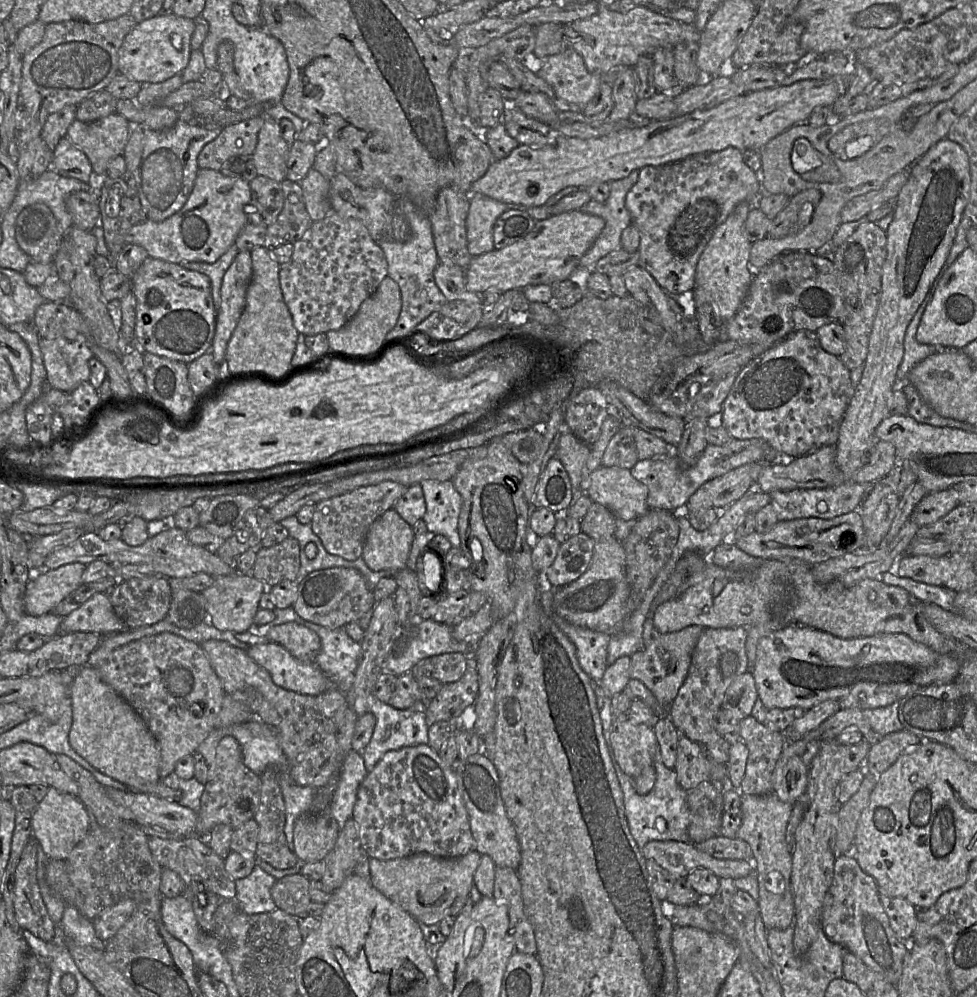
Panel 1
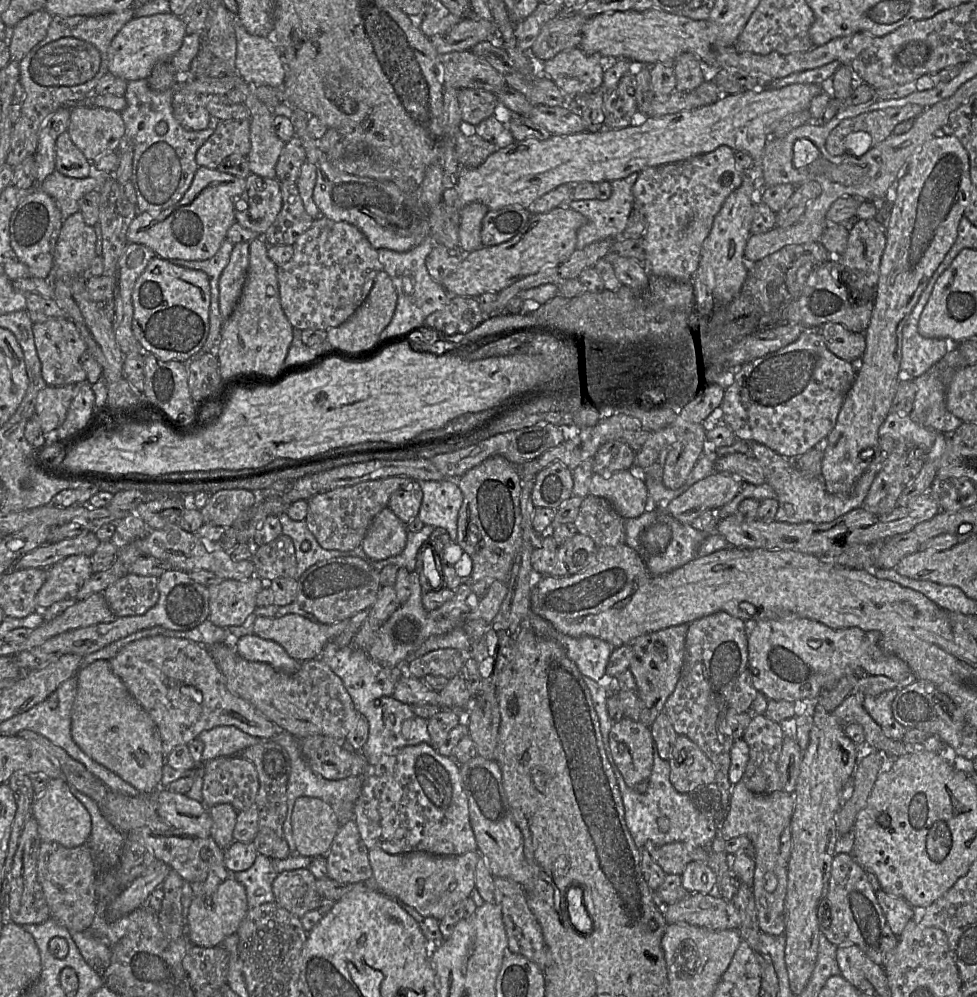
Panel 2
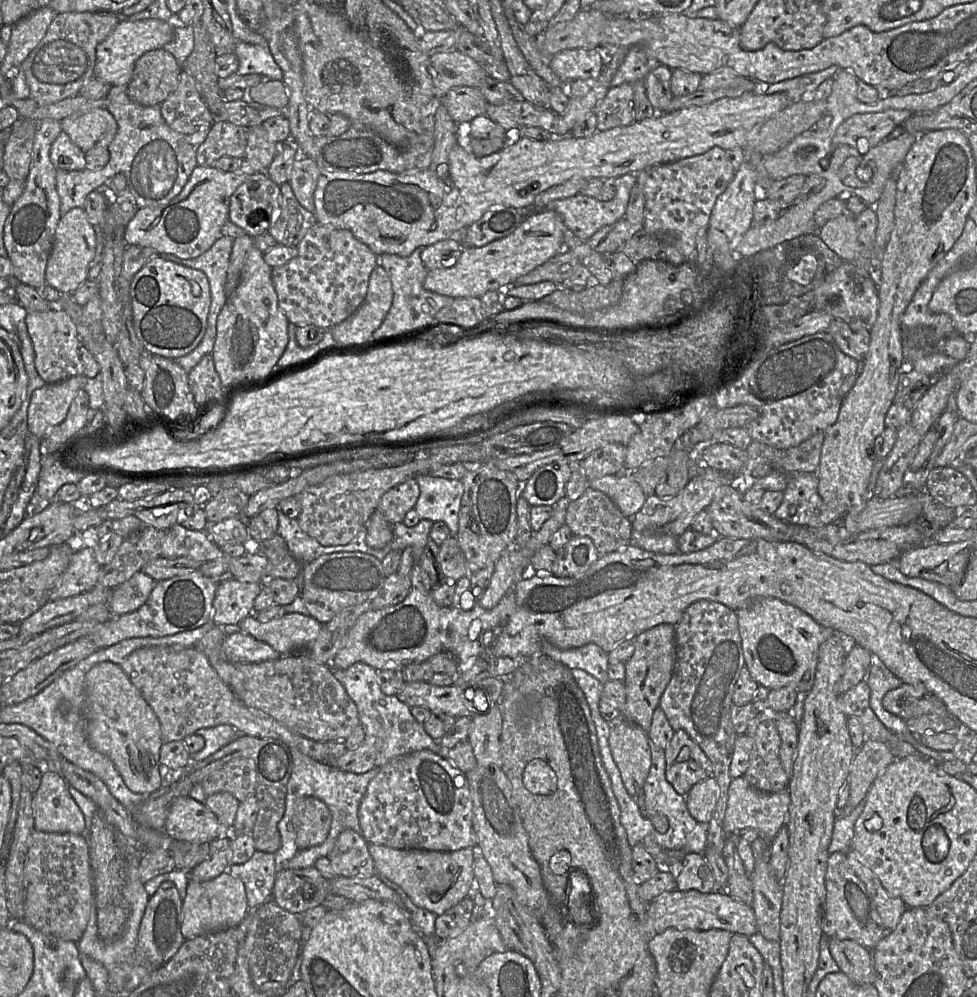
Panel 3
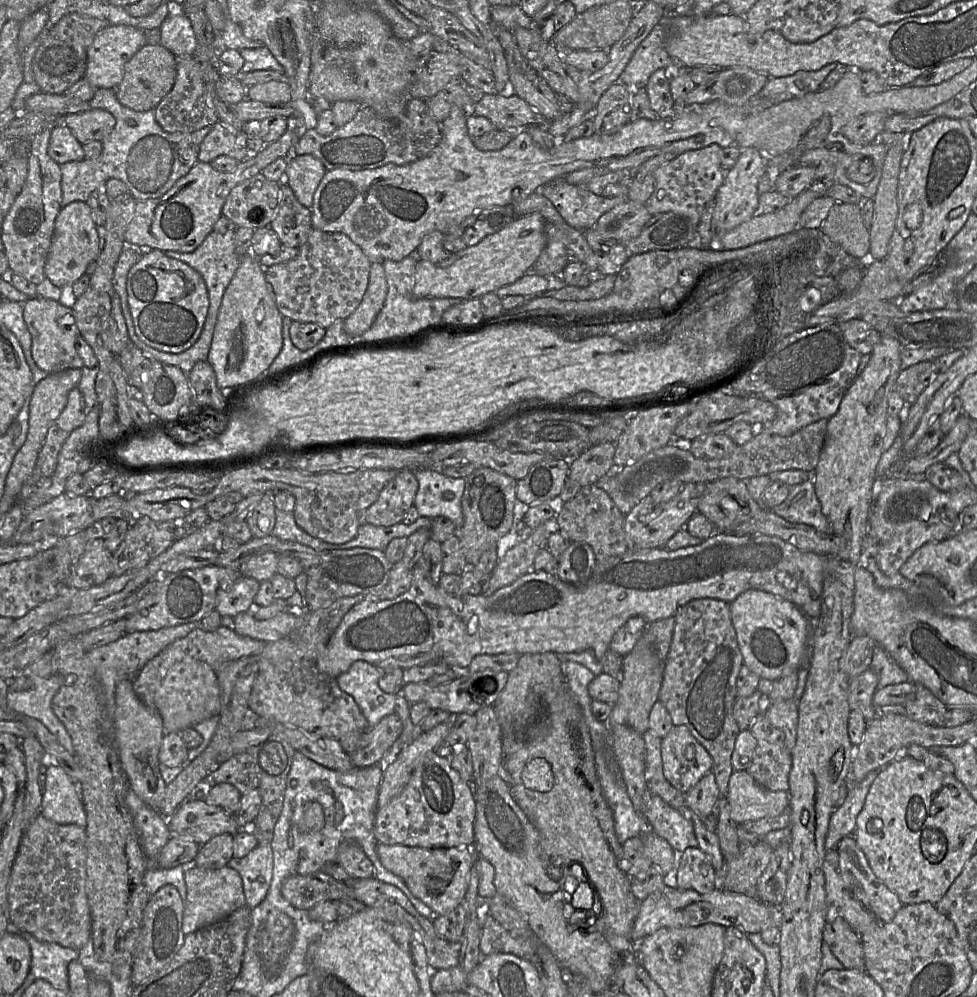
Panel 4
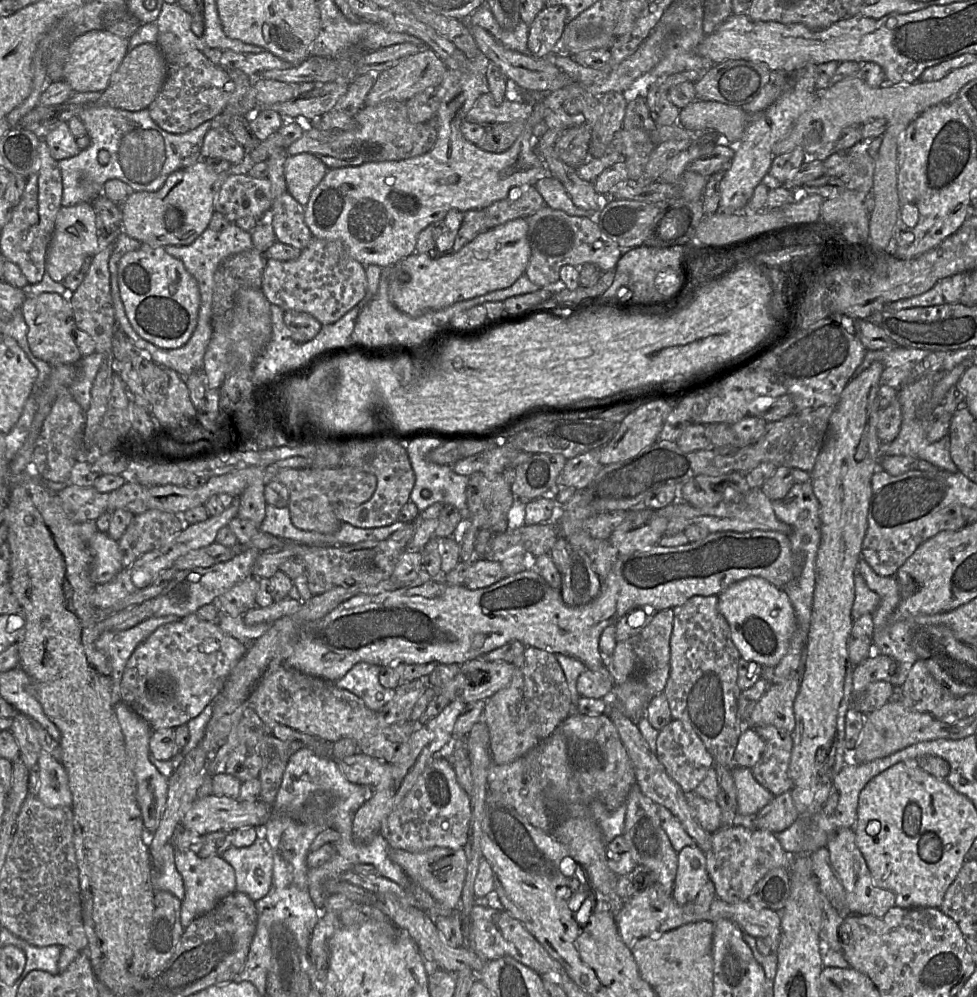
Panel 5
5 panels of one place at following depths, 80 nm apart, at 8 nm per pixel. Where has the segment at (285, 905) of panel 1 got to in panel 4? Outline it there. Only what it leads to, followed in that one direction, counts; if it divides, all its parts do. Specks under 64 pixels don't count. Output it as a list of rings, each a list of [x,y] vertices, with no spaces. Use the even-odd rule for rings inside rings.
[[[323,871],[289,876],[281,886],[281,894],[295,908],[308,911],[323,901],[354,899],[350,884],[337,881]]]

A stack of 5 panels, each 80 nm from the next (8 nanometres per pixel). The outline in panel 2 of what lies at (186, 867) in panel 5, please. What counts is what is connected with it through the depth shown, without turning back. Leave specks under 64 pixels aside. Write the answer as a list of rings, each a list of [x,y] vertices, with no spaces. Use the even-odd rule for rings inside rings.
[[[232,876],[222,881],[212,896],[211,903],[193,896],[187,918],[185,935],[190,943],[201,947],[221,945],[224,939],[237,932],[237,929],[248,912],[247,895],[244,886]]]

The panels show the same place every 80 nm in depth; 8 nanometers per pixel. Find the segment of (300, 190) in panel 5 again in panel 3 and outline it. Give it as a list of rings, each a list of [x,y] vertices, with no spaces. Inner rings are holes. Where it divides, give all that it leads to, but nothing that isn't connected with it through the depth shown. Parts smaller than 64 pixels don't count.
[[[299,155],[293,163],[288,181],[299,203],[314,214],[314,193],[318,184],[320,169],[315,160]]]

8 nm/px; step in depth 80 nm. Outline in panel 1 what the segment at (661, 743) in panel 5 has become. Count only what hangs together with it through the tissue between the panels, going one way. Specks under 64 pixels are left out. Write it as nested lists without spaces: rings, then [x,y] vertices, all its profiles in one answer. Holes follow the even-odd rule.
[[[680,736],[674,771],[677,776],[677,782],[681,788],[690,790],[702,782],[711,781],[711,759],[700,744],[690,740],[686,736]]]

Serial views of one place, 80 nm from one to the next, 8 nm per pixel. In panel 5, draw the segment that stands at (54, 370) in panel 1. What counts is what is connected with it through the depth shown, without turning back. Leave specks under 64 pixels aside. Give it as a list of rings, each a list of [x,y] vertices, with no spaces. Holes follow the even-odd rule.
[[[58,293],[29,295],[21,312],[28,326],[27,340],[33,355],[49,365],[77,365],[82,356],[73,338],[76,327],[73,311],[68,300]]]

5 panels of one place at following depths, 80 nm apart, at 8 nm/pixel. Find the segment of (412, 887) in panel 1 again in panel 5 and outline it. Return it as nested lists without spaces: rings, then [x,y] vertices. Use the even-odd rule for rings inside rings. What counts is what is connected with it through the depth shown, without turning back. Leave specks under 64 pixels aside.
[[[390,848],[389,857],[393,863],[404,871],[412,883],[427,891],[445,908],[457,910],[467,873],[467,858],[463,848],[432,848],[420,852]]]

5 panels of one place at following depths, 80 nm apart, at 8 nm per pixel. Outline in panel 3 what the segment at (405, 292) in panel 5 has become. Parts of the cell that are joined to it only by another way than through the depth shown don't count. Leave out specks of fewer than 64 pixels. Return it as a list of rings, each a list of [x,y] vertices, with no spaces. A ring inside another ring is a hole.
[[[528,211],[523,222],[508,236],[481,247],[465,247],[454,266],[429,270],[423,287],[453,298],[480,298],[488,291],[503,291],[519,277],[528,274],[564,250],[564,232],[565,223],[556,211]]]

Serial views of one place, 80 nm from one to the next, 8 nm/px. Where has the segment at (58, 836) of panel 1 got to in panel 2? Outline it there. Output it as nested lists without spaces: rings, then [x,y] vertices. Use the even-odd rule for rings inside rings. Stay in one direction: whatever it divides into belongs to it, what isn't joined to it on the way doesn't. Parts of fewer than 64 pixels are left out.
[[[63,777],[48,780],[44,792],[34,800],[31,812],[37,821],[41,842],[56,842],[66,848],[87,843],[91,833],[89,813],[73,796],[70,785]]]

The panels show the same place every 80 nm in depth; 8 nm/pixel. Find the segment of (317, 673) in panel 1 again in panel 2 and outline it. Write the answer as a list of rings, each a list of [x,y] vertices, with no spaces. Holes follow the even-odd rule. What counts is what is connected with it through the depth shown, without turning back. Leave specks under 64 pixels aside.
[[[254,634],[234,640],[234,647],[242,658],[252,662],[267,663],[287,674],[296,673],[301,666],[301,662],[291,658],[281,645]]]

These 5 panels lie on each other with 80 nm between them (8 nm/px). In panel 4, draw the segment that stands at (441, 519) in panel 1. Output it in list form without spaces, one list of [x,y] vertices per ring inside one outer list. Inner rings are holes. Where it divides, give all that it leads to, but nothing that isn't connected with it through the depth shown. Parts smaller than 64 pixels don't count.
[[[426,469],[413,472],[419,485],[414,506],[420,517],[431,520],[445,517],[455,524],[456,530],[461,529],[464,521],[461,502],[466,479],[451,478]]]

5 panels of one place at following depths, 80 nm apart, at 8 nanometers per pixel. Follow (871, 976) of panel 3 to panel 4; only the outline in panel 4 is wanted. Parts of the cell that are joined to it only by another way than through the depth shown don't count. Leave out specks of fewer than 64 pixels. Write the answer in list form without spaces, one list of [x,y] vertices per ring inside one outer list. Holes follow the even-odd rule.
[[[843,918],[826,922],[823,942],[844,968],[865,971],[864,950],[860,937]]]

